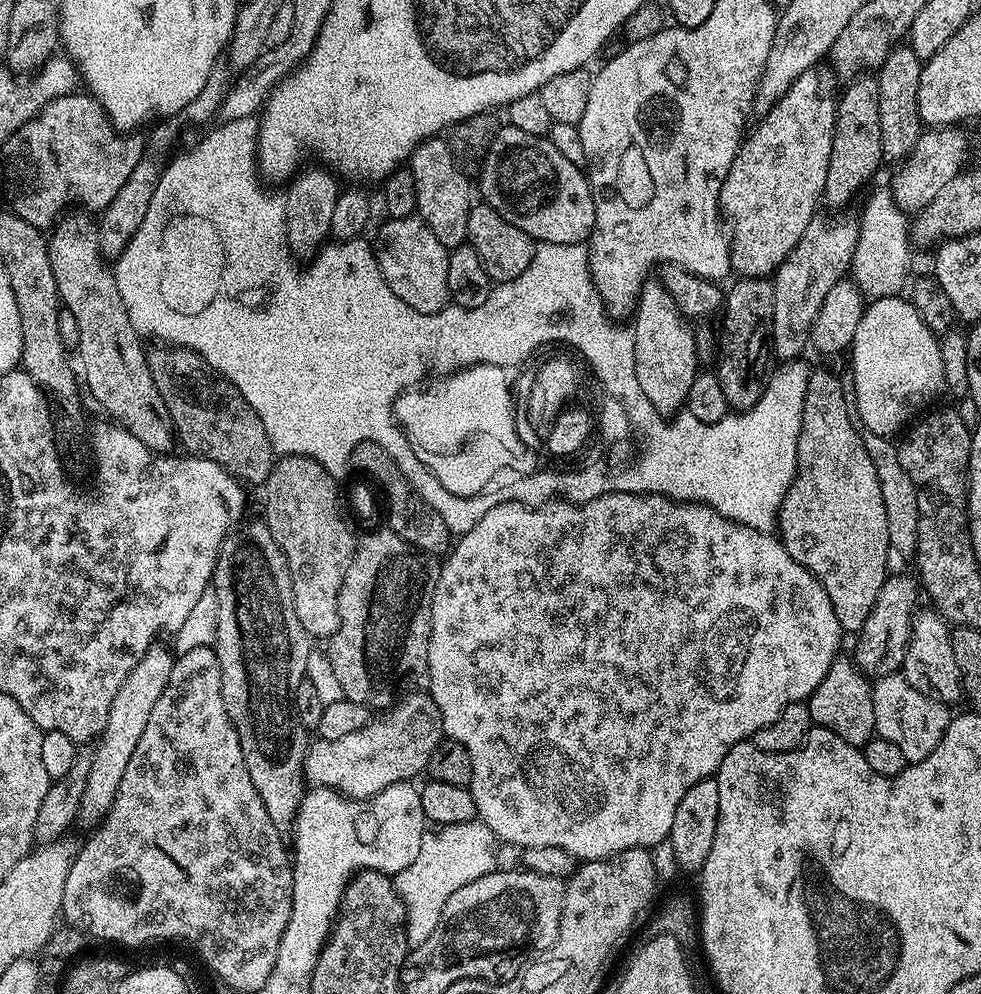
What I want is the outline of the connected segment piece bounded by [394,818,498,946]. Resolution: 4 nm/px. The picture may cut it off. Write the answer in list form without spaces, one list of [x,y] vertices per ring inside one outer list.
[[[479,818],[442,824],[425,831],[422,846],[418,846],[418,858],[394,876],[396,891],[402,898],[408,919],[409,945],[426,942],[426,938],[434,934],[434,926],[438,926],[438,918],[442,918],[442,910],[454,890],[462,890],[462,886],[474,882],[474,878],[494,871],[497,867],[496,847],[496,837]]]

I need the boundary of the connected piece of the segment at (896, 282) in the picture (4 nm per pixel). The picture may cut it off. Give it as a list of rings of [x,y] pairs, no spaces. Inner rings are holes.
[[[891,187],[874,188],[867,193],[867,196],[869,195],[868,205],[864,208],[864,214],[860,214],[858,218],[860,221],[860,238],[858,246],[854,250],[850,269],[851,279],[868,298],[894,296],[903,293],[903,288],[905,291],[910,280],[908,263],[912,260],[914,244],[910,235],[909,217],[904,209],[898,207],[894,202]]]

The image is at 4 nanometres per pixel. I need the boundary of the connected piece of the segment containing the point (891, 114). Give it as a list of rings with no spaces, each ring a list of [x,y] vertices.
[[[901,42],[892,49],[884,65],[875,73],[878,82],[878,118],[882,118],[882,154],[887,163],[899,165],[914,150],[922,131],[918,114],[918,82],[924,69],[922,58],[912,45]]]

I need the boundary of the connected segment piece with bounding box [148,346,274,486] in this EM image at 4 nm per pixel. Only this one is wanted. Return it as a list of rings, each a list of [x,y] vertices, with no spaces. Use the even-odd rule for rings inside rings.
[[[156,346],[148,352],[148,365],[154,386],[170,410],[175,439],[184,443],[183,451],[218,462],[245,485],[263,485],[274,463],[272,443],[262,418],[240,397],[239,390],[190,348]]]

